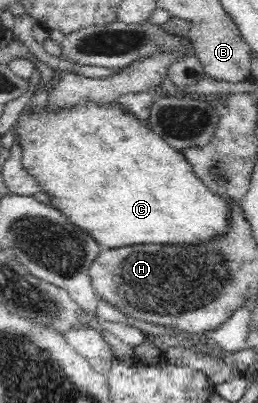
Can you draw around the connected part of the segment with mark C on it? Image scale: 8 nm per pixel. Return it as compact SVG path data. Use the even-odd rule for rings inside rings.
M95 103L79 104L79 107L67 108L67 111L47 113L47 111L31 111L23 113L19 119L17 141L22 147L22 166L28 175L32 175L38 182L40 189L49 193L47 205L52 205L62 211L76 227L80 227L87 235L91 235L101 247L118 248L143 245L143 243L211 243L213 237L223 235L226 226L227 206L223 199L213 194L207 186L195 175L191 164L185 159L180 150L174 150L166 141L163 141L149 126L145 126L139 118L127 114L120 107L103 107Z

